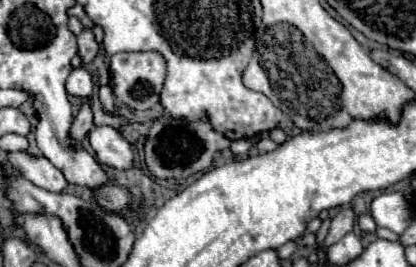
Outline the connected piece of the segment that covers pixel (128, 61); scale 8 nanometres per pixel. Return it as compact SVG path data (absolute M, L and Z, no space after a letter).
M143 51L143 53L117 53L111 57L111 87L115 97L139 111L139 109L151 109L159 103L159 93L165 81L165 59L157 51Z

